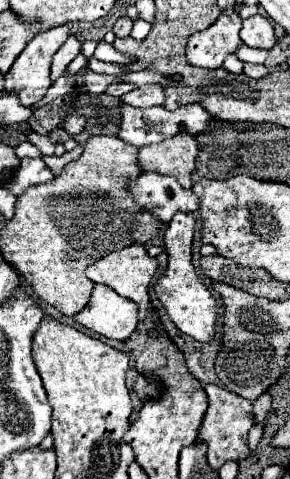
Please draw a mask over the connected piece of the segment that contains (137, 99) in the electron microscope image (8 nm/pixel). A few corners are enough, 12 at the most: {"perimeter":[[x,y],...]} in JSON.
{"perimeter":[[148,84],[122,96],[130,106],[164,104],[164,86]]}

